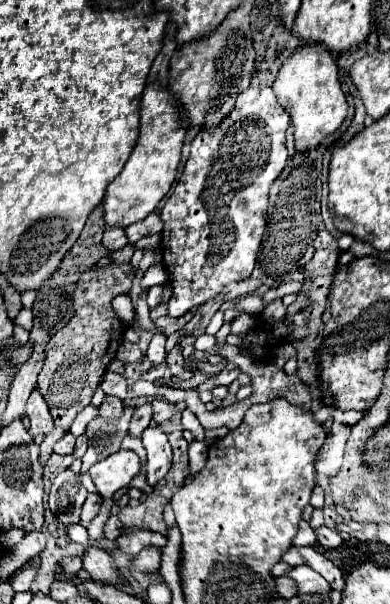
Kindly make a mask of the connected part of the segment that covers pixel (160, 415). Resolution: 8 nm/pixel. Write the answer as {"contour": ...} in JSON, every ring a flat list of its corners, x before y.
{"contour":[[158,398,152,400,152,408,154,408,154,420,156,420,158,424,170,420,170,416,174,414,172,404,168,404,168,402,164,402,164,400,158,400]]}

